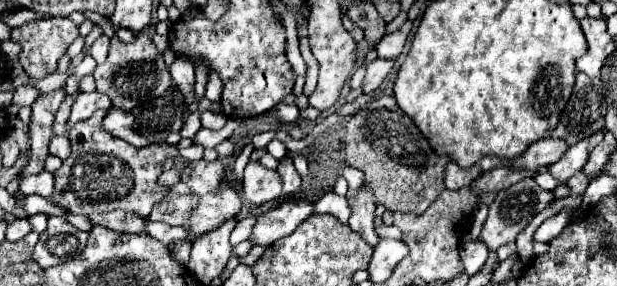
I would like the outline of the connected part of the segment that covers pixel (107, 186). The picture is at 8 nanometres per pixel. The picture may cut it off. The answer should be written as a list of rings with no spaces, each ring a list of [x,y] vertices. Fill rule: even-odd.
[[[109,109],[97,111],[93,113],[93,117],[78,122],[69,131],[68,138],[73,145],[73,151],[69,159],[63,161],[61,169],[53,173],[55,191],[51,203],[73,215],[93,215],[123,209],[127,213],[135,213],[147,219],[155,203],[159,203],[169,193],[169,187],[159,185],[157,179],[163,161],[167,157],[179,155],[177,145],[161,141],[157,145],[137,149],[121,139],[114,138],[103,128],[102,121],[107,113]],[[57,177],[63,179],[67,185],[57,185]]]

